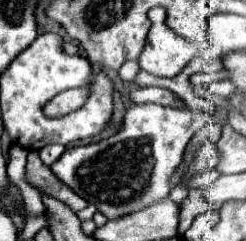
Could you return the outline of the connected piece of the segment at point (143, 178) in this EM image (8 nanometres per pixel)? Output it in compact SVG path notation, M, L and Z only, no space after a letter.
M153 103L129 107L123 129L117 135L99 143L69 147L51 165L51 171L87 203L93 203L97 211L115 219L165 199L171 189L169 177L181 163L189 139L207 123L223 127L227 121L229 111L225 107L217 107L213 115Z

